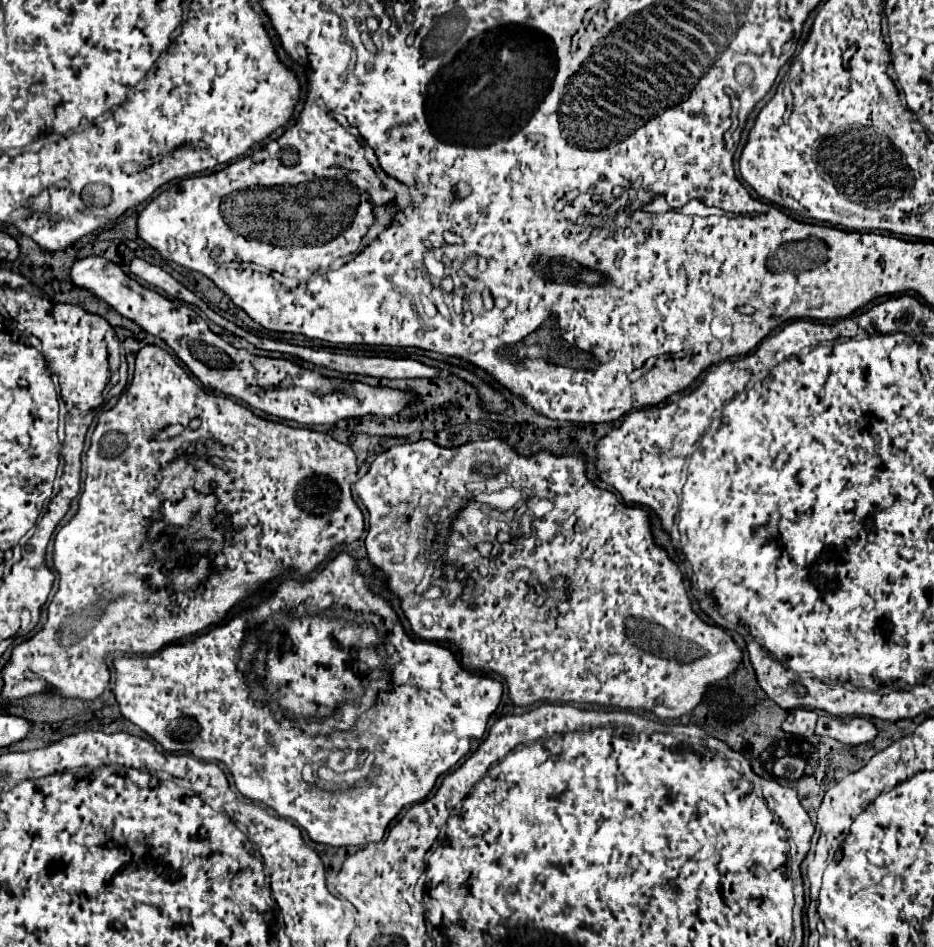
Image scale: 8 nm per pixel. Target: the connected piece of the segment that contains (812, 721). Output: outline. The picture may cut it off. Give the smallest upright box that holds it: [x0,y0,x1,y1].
[782,708,818,736]

